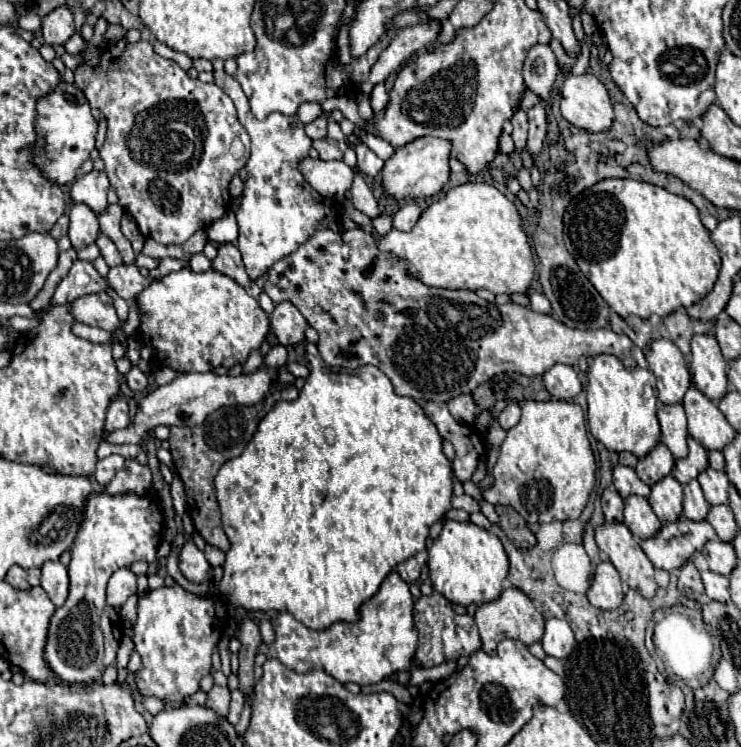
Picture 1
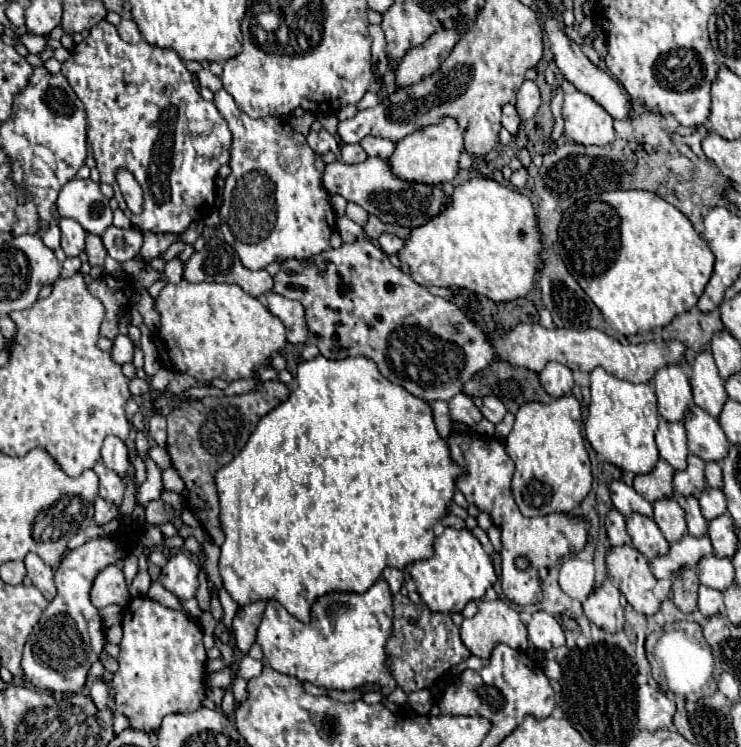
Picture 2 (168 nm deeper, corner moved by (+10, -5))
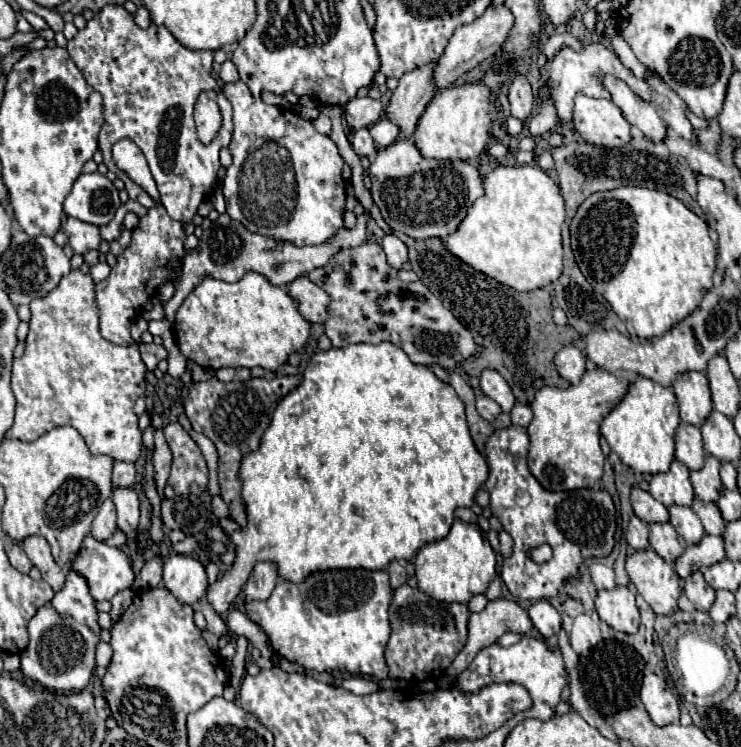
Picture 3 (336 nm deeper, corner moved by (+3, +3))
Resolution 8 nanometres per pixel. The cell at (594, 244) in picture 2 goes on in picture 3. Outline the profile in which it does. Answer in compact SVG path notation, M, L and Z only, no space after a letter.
M627 186L589 196L571 220L571 248L583 276L603 294L623 322L631 322L639 338L669 332L687 318L701 304L705 292L713 288L717 244L709 238L709 226L681 200L657 190Z

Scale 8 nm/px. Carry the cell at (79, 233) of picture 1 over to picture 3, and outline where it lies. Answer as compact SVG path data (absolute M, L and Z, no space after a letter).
M67 218L63 232L69 238L71 248L75 250L75 254L85 254L89 250L97 250L101 244L101 234L99 234L99 226L75 220L75 218Z

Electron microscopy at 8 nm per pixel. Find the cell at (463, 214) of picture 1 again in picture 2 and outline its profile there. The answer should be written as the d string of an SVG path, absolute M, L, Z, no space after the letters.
M474 178L454 188L448 204L438 216L430 218L426 224L410 232L404 248L398 252L398 258L402 270L408 270L410 278L422 286L464 288L488 296L494 302L510 302L516 298L524 298L532 290L534 274L540 266L540 252L540 230L530 198L494 180Z

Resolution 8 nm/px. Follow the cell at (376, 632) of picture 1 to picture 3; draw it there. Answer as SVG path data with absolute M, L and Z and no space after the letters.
M327 570L311 572L303 582L289 582L279 578L275 590L267 600L245 602L247 616L259 624L273 650L309 670L343 672L387 678L387 664L383 658L389 640L389 604L393 590L385 570Z

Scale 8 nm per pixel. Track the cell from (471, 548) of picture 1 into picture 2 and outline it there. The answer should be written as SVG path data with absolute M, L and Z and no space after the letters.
M444 528L434 540L434 554L426 560L418 560L410 570L418 594L432 612L462 612L470 600L480 600L488 586L496 582L496 572L490 556L484 552L482 544L470 534L470 530Z

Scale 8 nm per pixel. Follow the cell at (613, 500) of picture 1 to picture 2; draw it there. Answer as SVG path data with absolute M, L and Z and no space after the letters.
M612 508L606 516L606 532L608 532L608 540L612 546L620 546L620 544L628 542L624 516L616 508Z

